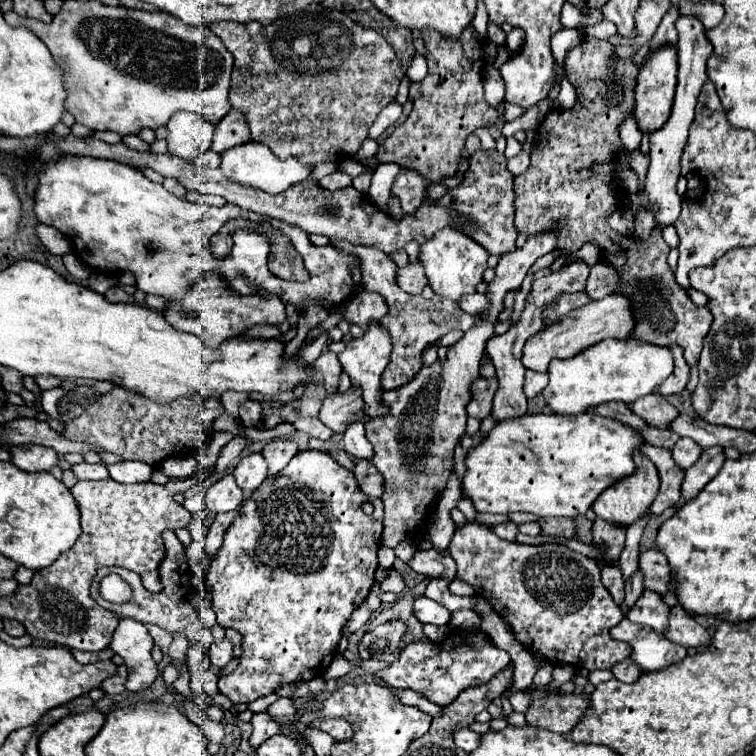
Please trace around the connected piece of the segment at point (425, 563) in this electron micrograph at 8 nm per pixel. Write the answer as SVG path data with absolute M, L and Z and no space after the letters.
M434 549L430 551L416 551L414 559L410 561L410 567L416 571L416 573L422 573L426 577L442 577L442 579L448 579L448 581L454 581L458 579L456 575L456 563L454 559L450 557L450 553L436 553Z

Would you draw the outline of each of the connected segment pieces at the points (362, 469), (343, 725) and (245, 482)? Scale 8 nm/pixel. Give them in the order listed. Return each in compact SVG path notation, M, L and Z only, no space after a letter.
M358 459L356 461L354 475L356 475L356 481L358 481L360 489L366 495L374 495L374 497L382 495L382 475L376 471L376 467L368 459Z
M316 719L312 723L312 727L318 727L318 729L330 733L334 741L344 741L344 739L348 739L352 735L350 725L346 721L342 721L342 719Z
M260 453L242 457L242 461L232 471L240 489L258 489L266 479L266 461Z

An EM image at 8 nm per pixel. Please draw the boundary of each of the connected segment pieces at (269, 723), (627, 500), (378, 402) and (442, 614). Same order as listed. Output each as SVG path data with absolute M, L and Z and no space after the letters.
M266 711L264 713L256 713L254 717L252 717L252 727L254 727L254 733L252 733L252 737L250 737L250 747L256 751L266 739L270 739L272 735L276 735L278 733L278 725L270 719L270 717L266 717Z
M634 455L634 463L636 463L636 471L634 475L616 481L612 487L608 487L592 505L594 513L610 523L618 523L622 527L628 527L630 523L642 519L644 515L648 515L650 503L654 503L654 499L658 497L660 491L660 479L658 479L658 471L654 467L654 463L646 457L646 455Z
M374 323L362 337L352 339L346 345L346 349L338 355L344 371L352 379L352 385L362 389L362 395L364 395L362 413L364 413L366 419L376 419L376 417L386 415L386 405L382 403L382 393L384 393L384 389L382 389L382 373L390 363L390 351L392 351L392 345L390 345L388 333L378 323Z
M426 595L414 597L414 617L420 623L432 623L432 625L446 625L450 621L450 611L442 607L440 603L428 599Z

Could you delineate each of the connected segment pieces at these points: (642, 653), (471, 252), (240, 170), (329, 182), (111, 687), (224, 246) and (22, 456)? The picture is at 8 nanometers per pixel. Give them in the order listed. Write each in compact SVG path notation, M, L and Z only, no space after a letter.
M622 619L610 629L610 635L630 647L630 659L634 659L642 671L660 671L662 667L670 667L686 657L682 645L676 645L650 627L632 623L630 619Z
M446 227L420 247L420 261L426 269L426 277L428 277L430 287L434 289L434 293L454 299L458 303L462 297L476 293L478 283L482 283L482 275L488 269L488 265L486 265L488 251L484 247L480 247L478 243L474 243L464 233L458 233L458 231Z
M254 141L226 149L224 153L220 153L220 159L222 159L220 169L228 179L234 179L234 183L238 183L242 187L260 189L260 191L266 191L266 193L282 193L288 187L292 187L300 181L306 181L308 173L310 173L310 165L302 165L294 157L280 161L266 145L254 143Z
M336 171L336 173L332 173L332 175L326 175L326 177L320 179L318 183L320 183L324 189L334 191L334 189L350 187L350 185L352 185L352 177L350 177L348 173L344 173L344 171Z
M120 665L120 667L118 667L118 673L102 683L102 689L104 689L108 695L124 693L124 689L126 689L124 683L126 683L126 679L128 679L128 669L126 669L126 665Z
M218 233L218 235L214 237L214 241L212 241L212 253L214 253L216 257L220 257L220 259L228 255L230 247L232 247L232 239L226 237L226 235L222 235L222 233Z
M40 445L10 447L10 453L12 453L12 463L26 473L50 471L60 461L56 451L50 451L48 447L40 447Z

